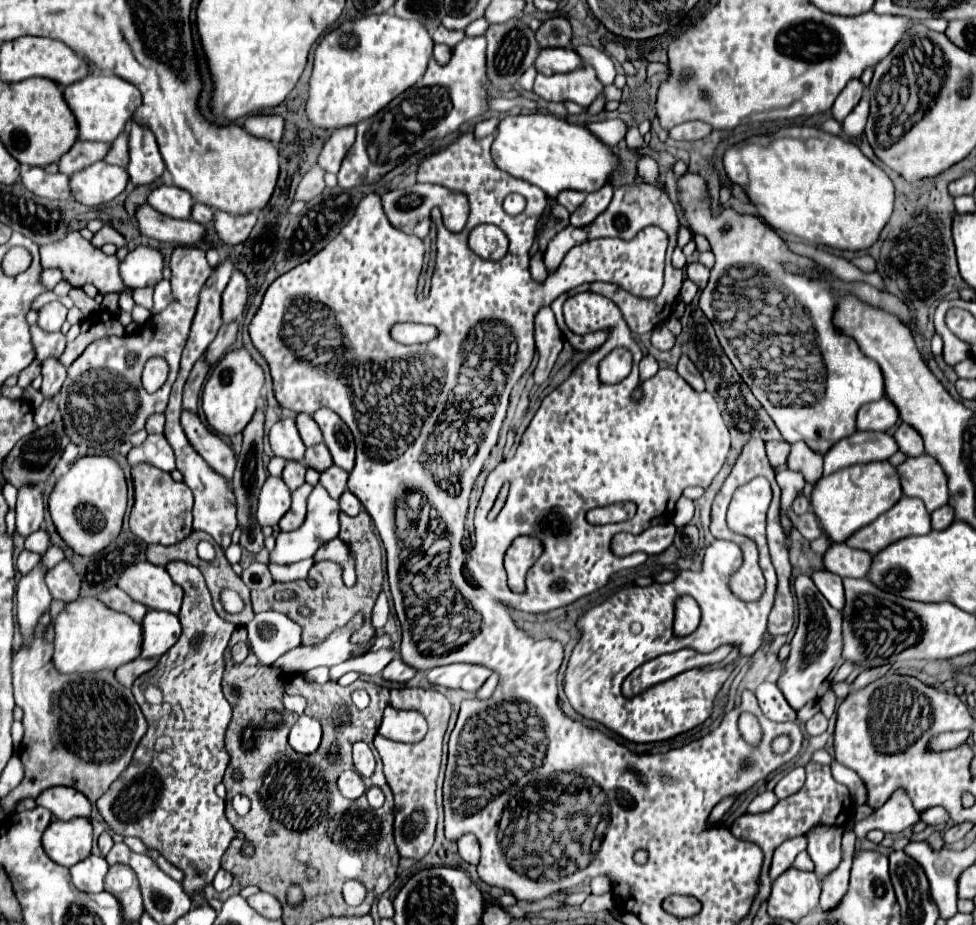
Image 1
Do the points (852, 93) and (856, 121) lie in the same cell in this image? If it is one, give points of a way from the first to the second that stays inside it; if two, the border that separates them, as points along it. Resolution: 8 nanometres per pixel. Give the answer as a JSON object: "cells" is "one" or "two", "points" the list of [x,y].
{"cells":"two","points":[[841,123],[844,123],[848,114],[856,108],[863,95],[866,94]]}

